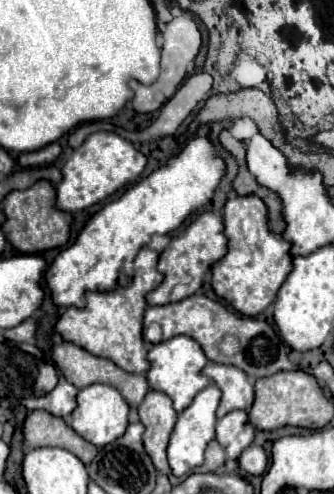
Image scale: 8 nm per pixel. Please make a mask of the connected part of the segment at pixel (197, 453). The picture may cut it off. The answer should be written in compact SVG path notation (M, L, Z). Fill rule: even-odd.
M209 384L207 388L203 388L191 402L189 408L185 408L179 414L179 420L173 428L169 446L167 446L167 456L169 456L169 466L173 470L175 476L185 476L191 468L201 466L203 464L203 456L205 456L205 448L207 444L215 438L215 422L217 422L217 406L221 400L221 390L215 384Z

